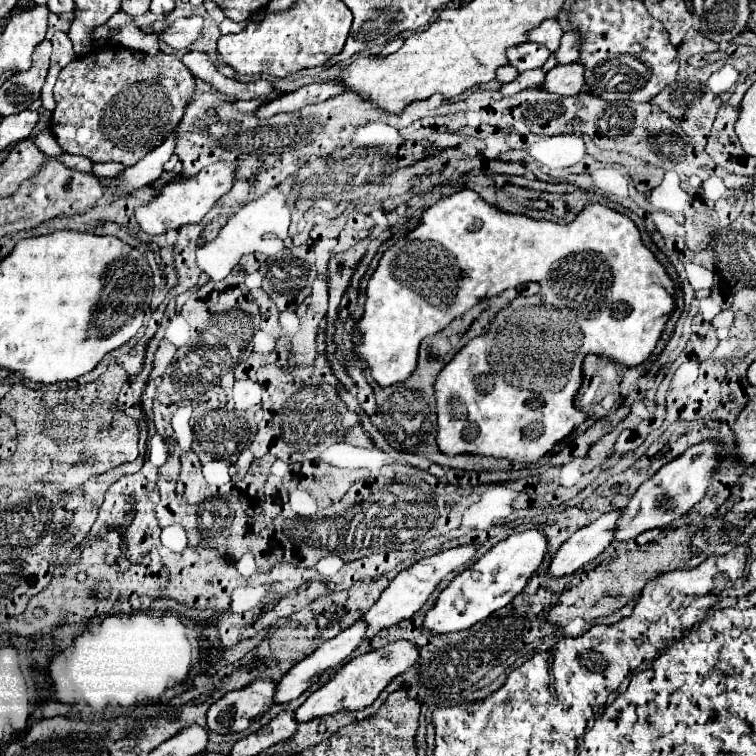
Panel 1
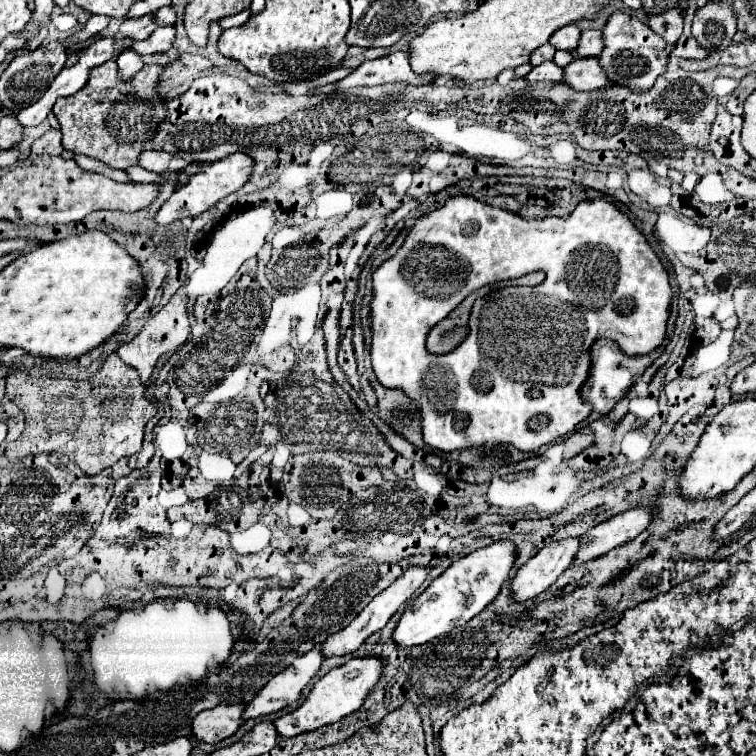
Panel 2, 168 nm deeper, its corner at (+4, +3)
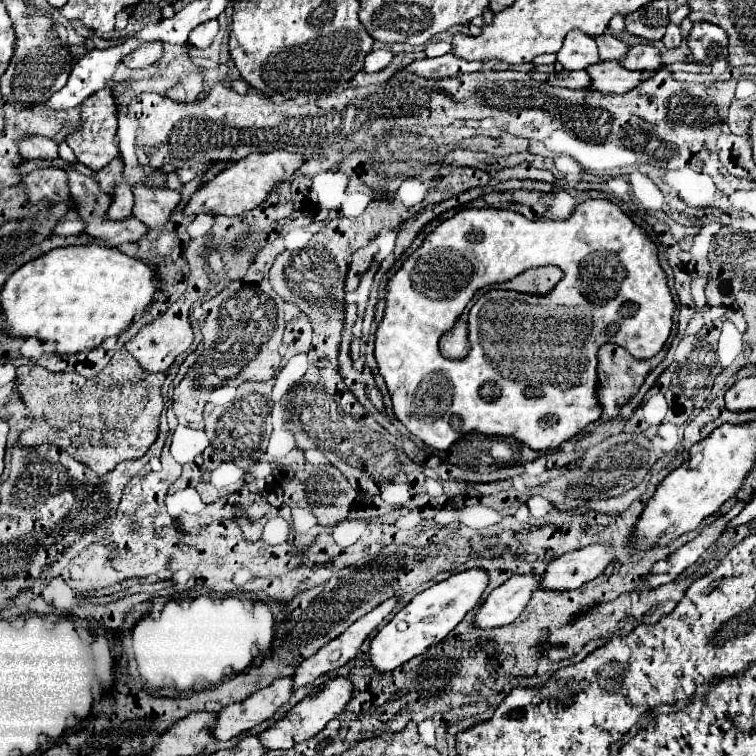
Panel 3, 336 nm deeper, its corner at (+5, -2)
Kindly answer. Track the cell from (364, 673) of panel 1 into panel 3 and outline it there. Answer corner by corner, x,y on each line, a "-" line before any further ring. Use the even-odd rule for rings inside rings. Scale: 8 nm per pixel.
335,676
335,678
327,680
323,686
315,688
309,696
305,696
297,706
293,706
285,714
285,718
281,718
275,726
261,732
259,738
261,738
263,746
267,746
269,750
293,748
293,744
299,744
299,742
305,742
305,740
317,736
327,726
327,722
331,722
345,710
345,706
351,702
351,698
353,698
353,682
349,682
347,678

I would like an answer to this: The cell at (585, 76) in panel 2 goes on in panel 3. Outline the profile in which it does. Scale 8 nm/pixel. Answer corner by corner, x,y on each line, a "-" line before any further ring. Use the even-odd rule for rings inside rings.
597,62
597,66
589,66
587,74
591,76
591,88
599,92
625,94
641,84
643,74
631,72
621,66
621,62

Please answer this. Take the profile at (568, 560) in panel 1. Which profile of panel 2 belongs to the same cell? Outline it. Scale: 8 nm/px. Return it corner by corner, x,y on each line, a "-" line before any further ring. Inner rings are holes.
578,539
556,541
540,549
518,569
516,577
510,581
512,599
522,603
546,591
574,561
574,549
578,549

